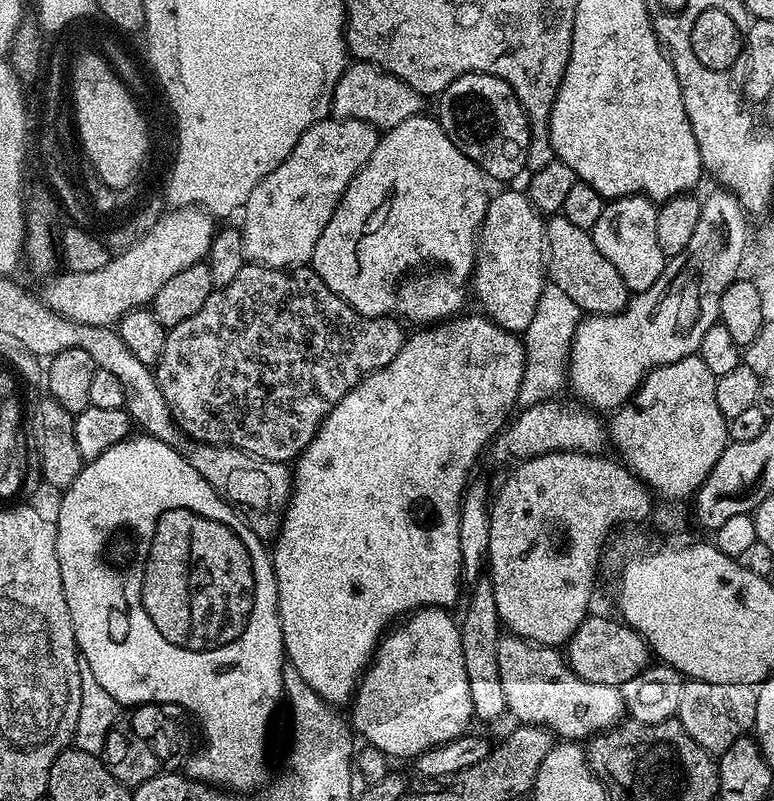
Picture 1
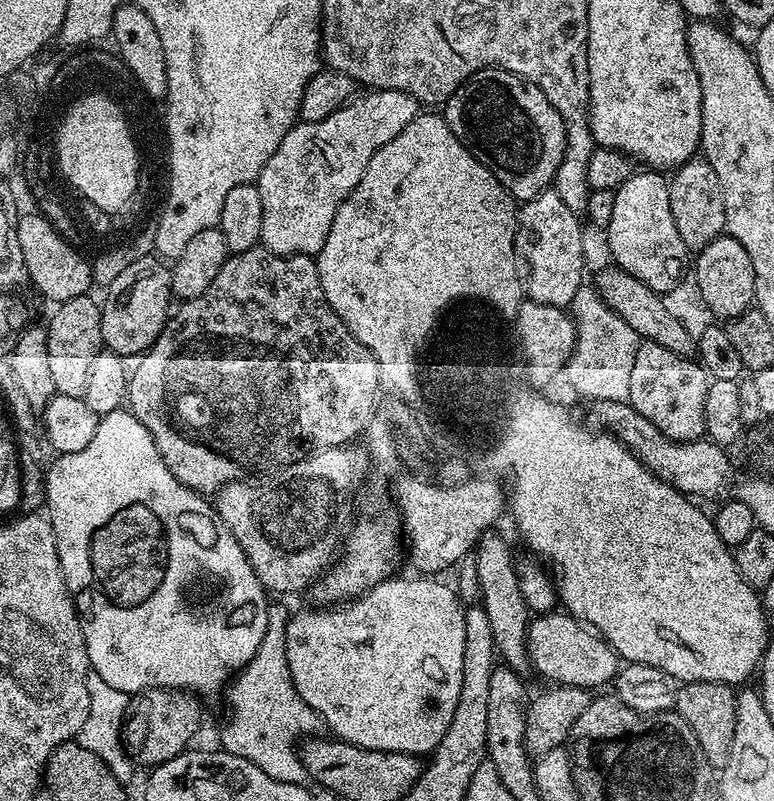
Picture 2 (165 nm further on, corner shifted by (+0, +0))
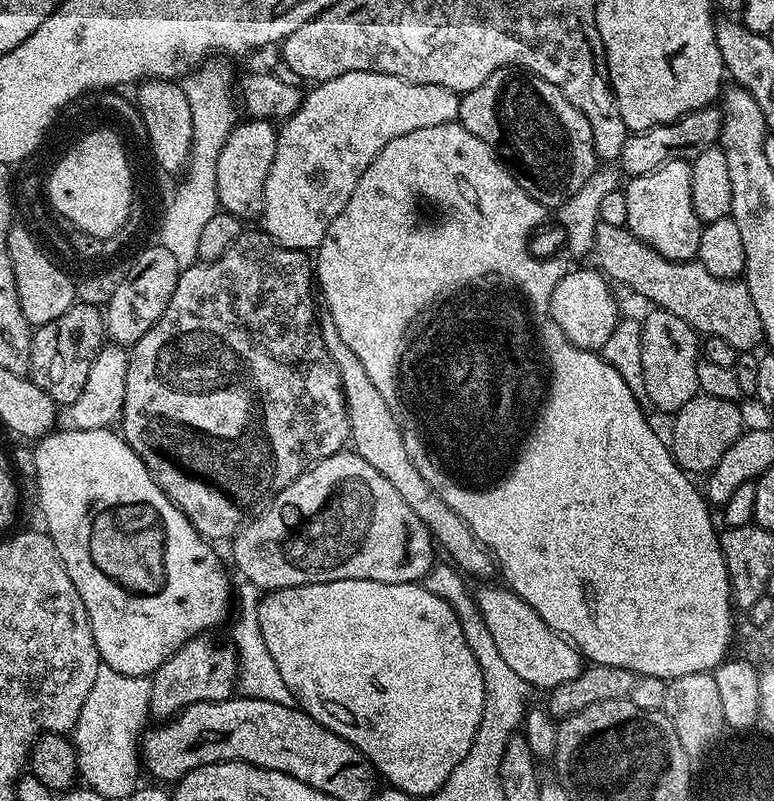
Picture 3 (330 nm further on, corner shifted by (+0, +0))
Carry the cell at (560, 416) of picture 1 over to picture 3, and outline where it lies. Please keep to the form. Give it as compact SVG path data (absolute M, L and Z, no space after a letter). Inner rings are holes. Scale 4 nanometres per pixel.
M355 450L335 452L330 458L315 461L290 486L271 497L264 510L261 516L251 517L230 540L232 560L240 576L261 590L339 580L415 584L423 581L434 563L434 541L427 526L406 506L402 494Z

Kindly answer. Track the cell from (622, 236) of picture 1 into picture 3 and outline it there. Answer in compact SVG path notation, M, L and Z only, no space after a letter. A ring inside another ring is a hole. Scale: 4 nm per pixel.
M689 161L666 162L650 174L631 177L623 189L626 198L626 227L643 244L671 260L696 260L702 223L691 201Z

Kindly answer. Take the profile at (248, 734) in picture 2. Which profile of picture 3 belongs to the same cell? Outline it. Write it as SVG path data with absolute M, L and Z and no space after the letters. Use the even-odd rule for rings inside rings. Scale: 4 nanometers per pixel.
M241 581L240 586L234 590L234 608L239 611L233 617L231 643L237 650L237 689L246 697L255 700L276 702L278 705L289 705L293 701L292 691L282 681L278 674L277 663L271 657L266 647L265 638L262 636L261 626L258 621L258 606L262 599L262 590L253 583Z

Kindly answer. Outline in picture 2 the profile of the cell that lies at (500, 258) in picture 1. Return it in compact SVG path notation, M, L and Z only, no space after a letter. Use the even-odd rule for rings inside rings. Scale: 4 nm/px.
M555 190L539 192L519 205L518 232L523 243L524 240L528 243L528 264L532 267L532 273L526 276L527 295L534 302L567 309L586 280L581 217L576 216L566 202L562 202Z

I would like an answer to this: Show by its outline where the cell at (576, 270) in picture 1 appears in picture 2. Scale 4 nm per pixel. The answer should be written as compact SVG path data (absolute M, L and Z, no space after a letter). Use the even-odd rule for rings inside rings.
M617 267L605 271L600 277L602 278L600 284L598 283L598 288L602 293L606 306L614 314L618 314L623 322L631 326L638 333L641 341L658 342L658 346L666 346L666 350L674 350L674 354L679 356L692 358L697 355L696 338L691 337L686 332L685 326L682 326L682 322L678 321L666 310L665 306L663 306L661 293L650 290L650 286L638 282L638 278L626 274Z

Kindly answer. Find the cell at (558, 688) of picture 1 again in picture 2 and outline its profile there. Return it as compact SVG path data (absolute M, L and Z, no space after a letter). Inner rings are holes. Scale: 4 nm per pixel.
M489 530L481 536L474 549L474 563L478 578L479 603L486 610L486 618L490 618L490 630L494 634L496 655L507 667L524 674L529 671L528 645L526 643L526 609L522 590L518 586L516 564L512 560L512 552L508 544L496 533Z

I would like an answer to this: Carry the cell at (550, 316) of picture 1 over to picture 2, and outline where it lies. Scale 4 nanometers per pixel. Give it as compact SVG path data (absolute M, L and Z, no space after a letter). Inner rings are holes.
M581 285L568 310L577 326L577 343L572 356L562 370L571 388L589 400L627 403L630 394L631 369L637 357L640 336L606 306L603 297L590 285Z

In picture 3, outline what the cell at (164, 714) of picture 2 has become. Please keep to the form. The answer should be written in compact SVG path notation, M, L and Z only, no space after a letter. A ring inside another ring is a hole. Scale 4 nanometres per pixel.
M201 634L194 640L188 640L183 646L175 652L170 659L168 659L162 667L157 668L155 672L151 673L150 679L152 681L152 689L150 690L150 700L148 710L153 717L160 716L159 718L172 718L176 713L183 710L183 708L189 708L191 704L213 704L219 700L233 699L234 693L237 691L237 650L231 643L225 642L223 644L220 640L211 640L211 635Z

